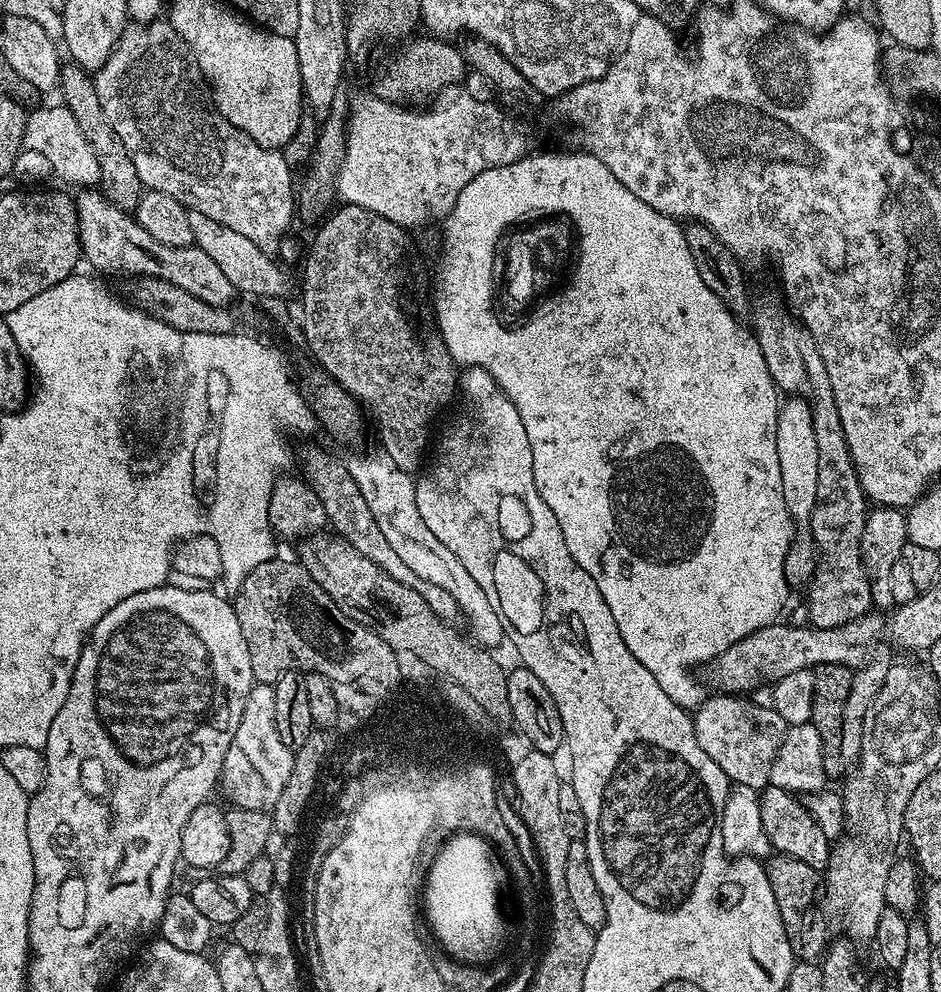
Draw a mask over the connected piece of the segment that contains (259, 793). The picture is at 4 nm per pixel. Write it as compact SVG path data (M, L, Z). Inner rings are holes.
M253 683L242 710L242 722L238 722L238 730L224 759L222 788L224 784L224 792L235 807L271 813L290 776L294 752L282 742L276 729L272 701L275 693L271 684Z

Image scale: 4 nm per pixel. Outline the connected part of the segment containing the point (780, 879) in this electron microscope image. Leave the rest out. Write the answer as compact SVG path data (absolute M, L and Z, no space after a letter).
M776 854L767 861L766 878L772 887L774 902L778 902L780 927L786 930L789 953L797 961L819 961L827 952L830 943L829 917L822 907L821 873L815 868L806 866L806 862L798 862L798 858Z

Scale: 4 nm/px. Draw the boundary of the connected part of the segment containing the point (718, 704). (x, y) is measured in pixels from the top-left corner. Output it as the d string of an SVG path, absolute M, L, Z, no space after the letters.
M712 694L705 699L704 703L700 705L699 708L695 709L694 712L694 719L692 720L692 731L694 735L698 738L698 746L700 750L707 754L709 760L713 760L716 763L716 766L720 768L723 772L725 777L733 785L741 784L742 786L750 786L757 790L763 790L768 787L770 783L770 772L772 770L772 764L776 760L776 755L778 754L778 750L782 746L782 742L784 741L784 733L786 731L786 725L784 719L782 719L779 714L775 712L770 706L764 706L764 708L760 708L755 712L754 709L751 708L750 705L747 704L747 699L741 698L739 695L736 694Z

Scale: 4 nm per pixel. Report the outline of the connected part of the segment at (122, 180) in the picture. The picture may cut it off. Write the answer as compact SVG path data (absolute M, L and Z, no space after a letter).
M65 67L60 74L59 87L64 88L62 103L65 108L72 111L74 118L78 118L78 126L82 126L82 134L86 134L86 142L90 142L90 146L98 158L100 163L99 191L103 192L105 198L114 206L125 210L135 209L136 203L140 201L142 195L138 170L134 170L134 162L130 162L130 154L126 154L126 146L122 146L118 134L114 134L110 122L106 122L106 114L102 114L95 79L83 68L71 67Z

